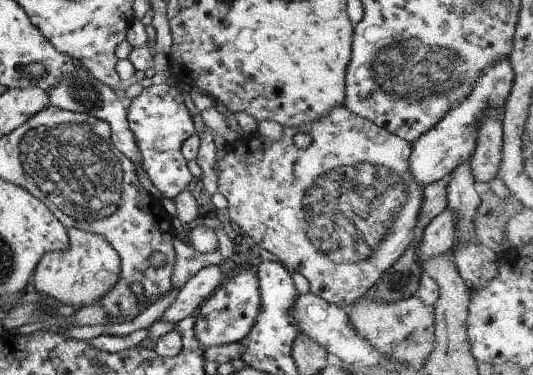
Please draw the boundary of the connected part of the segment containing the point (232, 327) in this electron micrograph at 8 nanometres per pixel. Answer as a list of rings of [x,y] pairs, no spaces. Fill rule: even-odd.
[[[252,264],[243,266],[243,271],[230,280],[224,280],[195,311],[193,327],[197,342],[202,347],[238,343],[252,329],[260,311],[260,294],[257,274]]]

